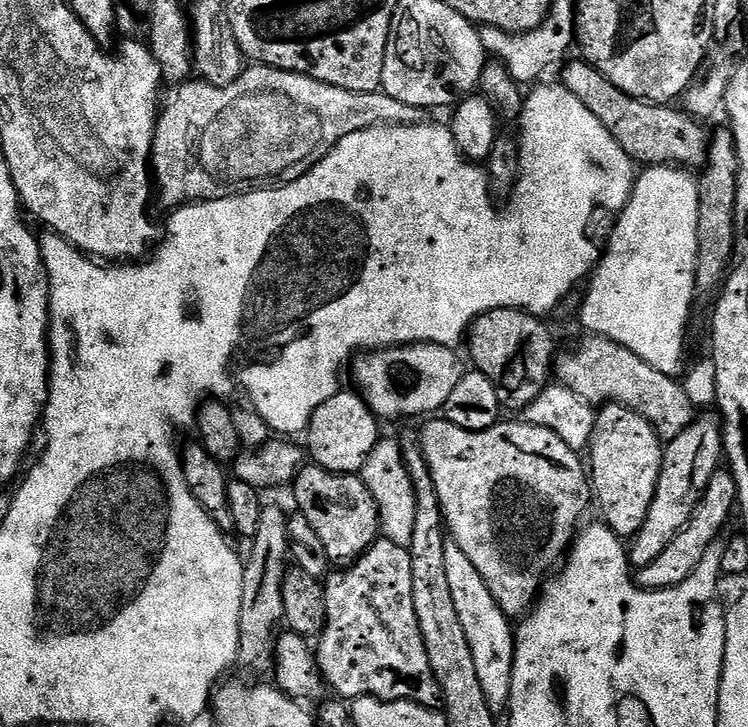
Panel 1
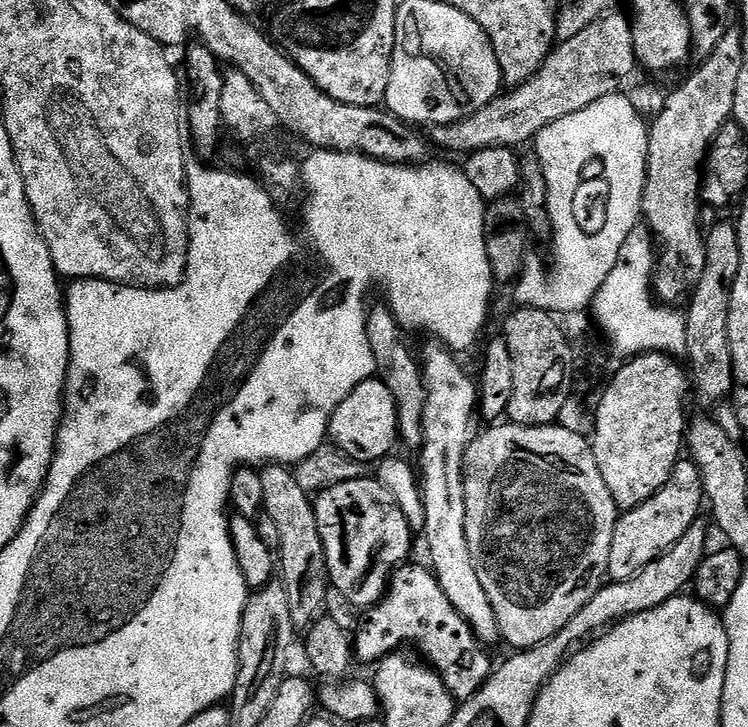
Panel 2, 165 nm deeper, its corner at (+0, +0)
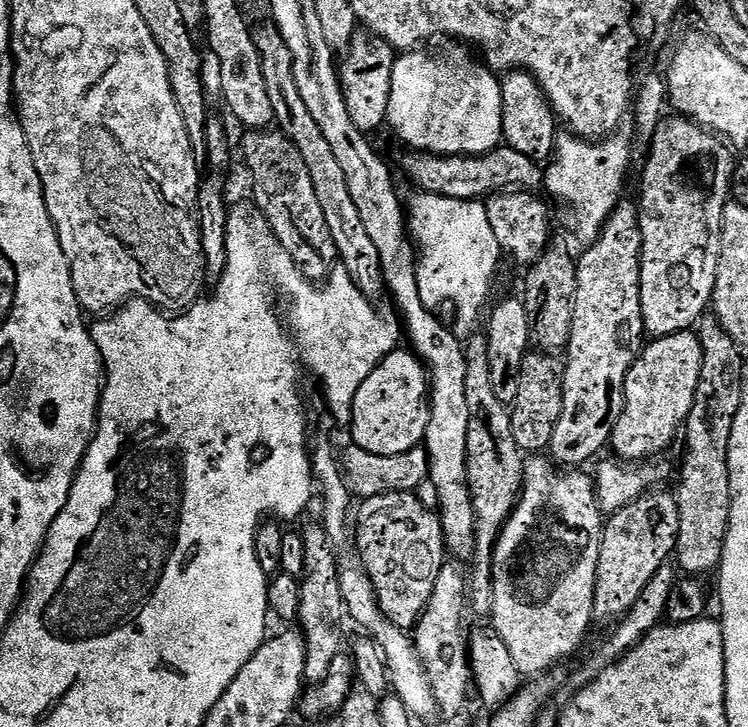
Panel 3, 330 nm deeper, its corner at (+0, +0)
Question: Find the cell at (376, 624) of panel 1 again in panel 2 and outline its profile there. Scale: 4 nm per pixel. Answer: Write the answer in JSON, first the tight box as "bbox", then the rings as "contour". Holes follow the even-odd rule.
{"bbox":[354,562,494,702],"contour":[[[405,562],[392,574],[387,592],[373,608],[367,609],[368,625],[354,636],[354,656],[369,666],[401,651],[407,640],[413,640],[424,651],[429,665],[440,676],[453,700],[463,702],[474,698],[492,674],[494,660],[488,657],[489,649],[470,630],[466,618],[450,606],[450,598],[436,580],[435,572],[420,564]]]}

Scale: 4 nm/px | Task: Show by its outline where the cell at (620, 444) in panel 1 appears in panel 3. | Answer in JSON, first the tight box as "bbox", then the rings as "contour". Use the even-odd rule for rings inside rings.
{"bbox":[610,330,700,461],"contour":[[[692,330],[657,336],[639,349],[624,379],[624,399],[612,425],[610,448],[621,461],[647,461],[647,456],[658,455],[675,436],[677,439],[696,397],[700,362],[700,340]]]}

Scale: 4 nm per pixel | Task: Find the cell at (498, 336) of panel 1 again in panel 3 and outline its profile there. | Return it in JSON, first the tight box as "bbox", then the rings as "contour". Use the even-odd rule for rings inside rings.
{"bbox":[510,350,564,454],"contour":[[[532,350],[520,361],[518,369],[520,377],[516,380],[516,393],[512,396],[512,404],[510,403],[510,415],[514,442],[524,454],[540,454],[547,449],[554,434],[554,426],[560,417],[564,382],[561,369],[558,364],[556,368],[552,360],[555,359],[551,355]]]}

